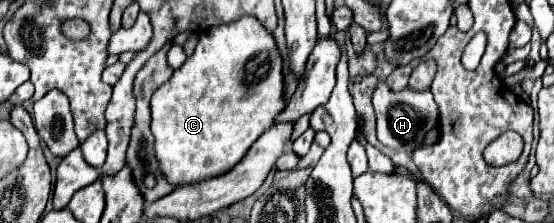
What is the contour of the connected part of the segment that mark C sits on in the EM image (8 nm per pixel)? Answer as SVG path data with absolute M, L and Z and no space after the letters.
M242 17L240 21L228 23L228 25L216 25L214 29L206 29L200 33L198 45L194 49L194 53L184 61L184 65L180 69L174 71L174 75L170 77L168 83L164 83L154 95L152 95L152 135L154 135L154 153L158 159L158 167L162 171L162 175L166 177L166 181L172 187L182 187L182 185L192 185L192 183L200 183L206 179L214 179L218 175L228 173L230 169L234 169L244 155L248 153L248 149L254 145L254 141L274 123L274 117L284 109L284 97L282 97L282 59L280 53L276 49L276 43L272 39L272 33L266 31L254 17Z

